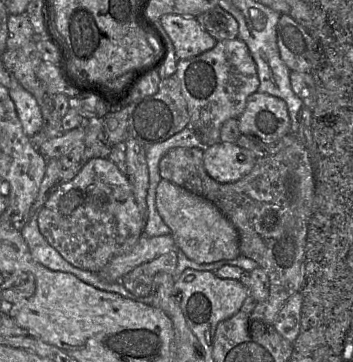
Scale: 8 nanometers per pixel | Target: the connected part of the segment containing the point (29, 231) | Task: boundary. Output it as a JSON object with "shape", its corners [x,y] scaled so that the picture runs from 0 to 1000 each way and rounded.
{"shape":[[[105,594],[57,622],[62,652],[82,685],[91,713],[147,749],[193,751],[204,757],[204,735],[159,688],[153,688],[116,646]]]}

